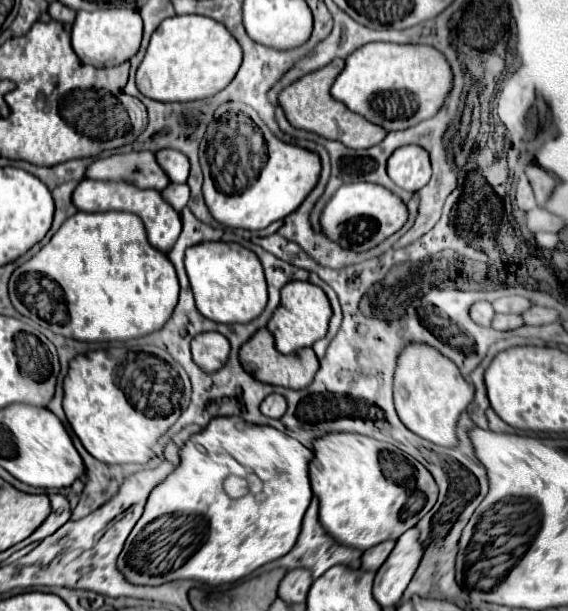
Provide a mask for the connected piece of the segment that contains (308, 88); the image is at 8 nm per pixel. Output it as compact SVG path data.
M337 58L329 66L317 70L313 74L307 74L305 78L293 82L293 86L287 86L281 92L279 104L283 106L287 120L295 128L303 128L303 130L315 132L319 136L325 136L329 140L343 142L349 148L371 148L371 146L377 146L387 136L387 130L383 130L377 124L367 122L363 116L351 112L343 102L339 102L339 100L335 100L331 96L331 86L333 86L335 78L341 74L343 66L345 66L345 60Z

